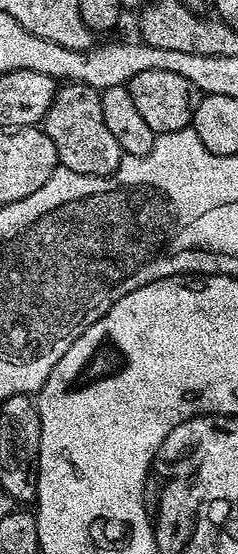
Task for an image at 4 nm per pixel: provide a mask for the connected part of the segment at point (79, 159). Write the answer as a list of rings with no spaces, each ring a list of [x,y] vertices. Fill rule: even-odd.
[[[63,83],[43,120],[43,130],[57,148],[59,165],[86,177],[110,177],[120,165],[124,152],[109,132],[101,111],[101,93],[93,86]]]

